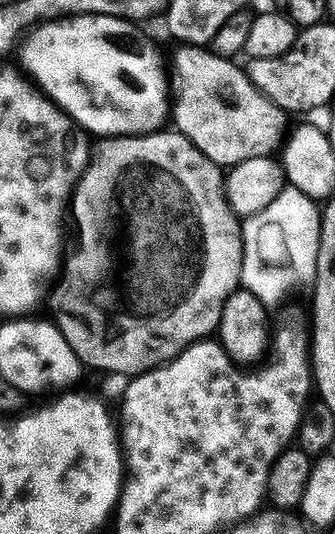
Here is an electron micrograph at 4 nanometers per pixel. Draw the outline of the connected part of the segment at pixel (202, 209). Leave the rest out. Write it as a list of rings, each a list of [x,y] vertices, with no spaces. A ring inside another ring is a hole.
[[[175,130],[146,132],[143,136],[109,136],[95,141],[86,170],[80,175],[80,181],[76,183],[70,197],[70,212],[71,215],[76,215],[76,224],[80,227],[80,246],[76,254],[65,261],[62,277],[50,296],[56,314],[54,323],[60,329],[62,338],[70,342],[70,350],[74,350],[85,369],[101,368],[104,372],[117,372],[123,378],[141,376],[143,372],[167,364],[179,352],[211,337],[219,329],[226,298],[230,298],[230,294],[241,287],[240,275],[244,257],[242,220],[226,198],[224,178],[221,165],[206,158],[206,154],[202,154],[202,150],[198,150],[198,146],[190,142],[190,138]],[[123,232],[128,232],[128,240],[121,242],[121,252],[116,256],[116,236]]]

